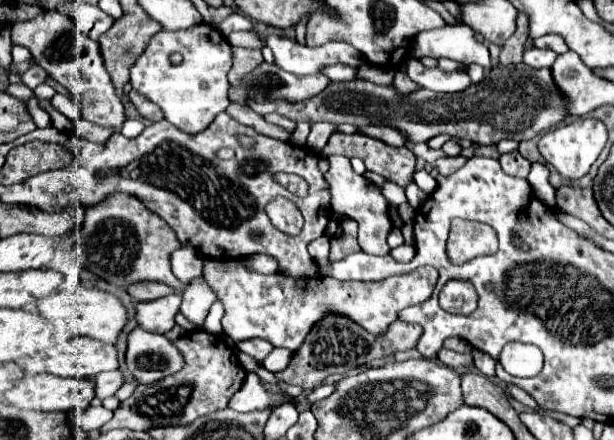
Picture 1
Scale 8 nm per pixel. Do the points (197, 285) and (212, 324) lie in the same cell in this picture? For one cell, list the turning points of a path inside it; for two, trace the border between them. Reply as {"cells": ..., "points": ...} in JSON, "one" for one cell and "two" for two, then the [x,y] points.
{"cells":"two","points":[[203,329],[205,319],[209,314],[211,306],[214,304],[214,302],[219,301]]}

